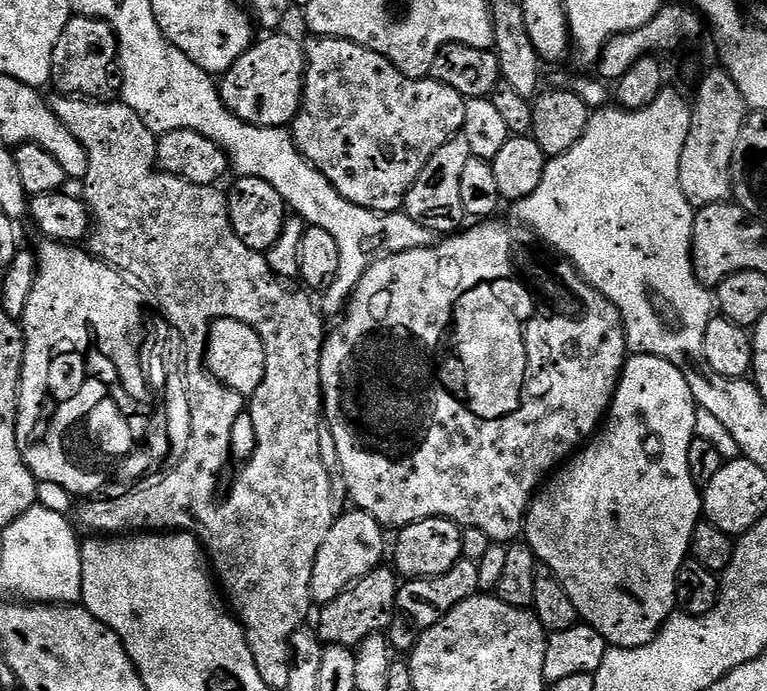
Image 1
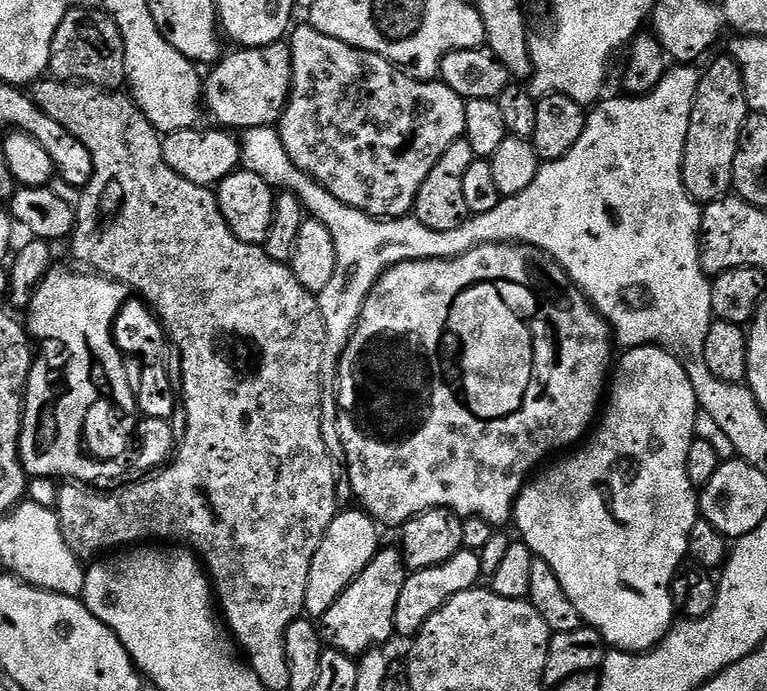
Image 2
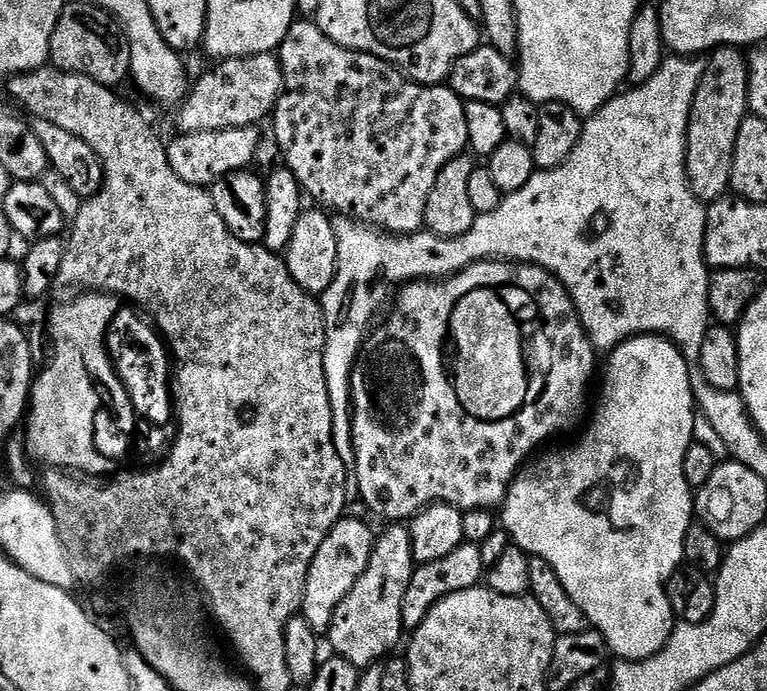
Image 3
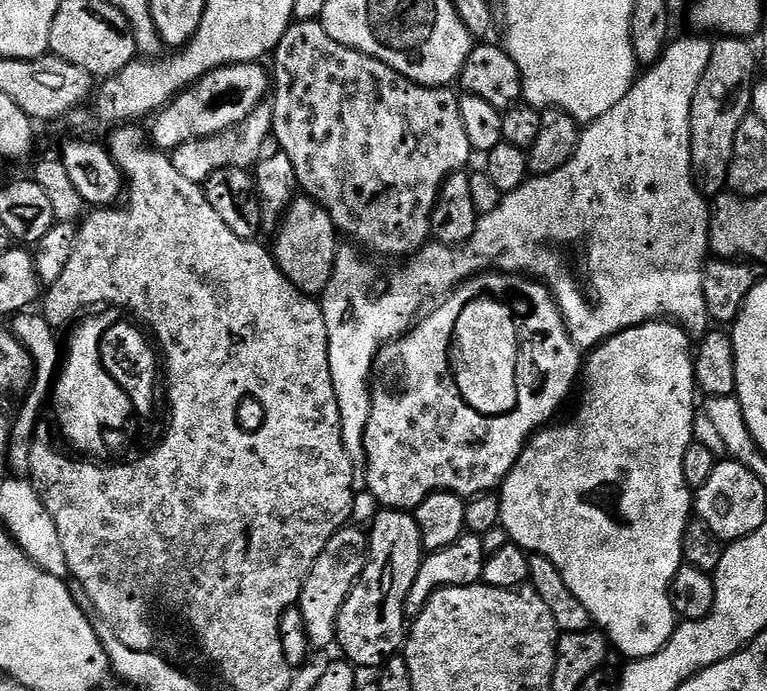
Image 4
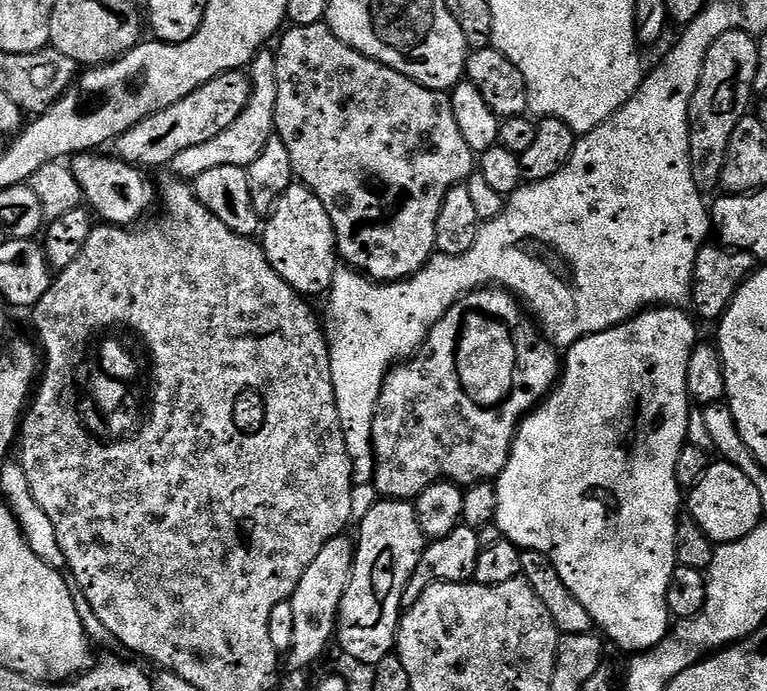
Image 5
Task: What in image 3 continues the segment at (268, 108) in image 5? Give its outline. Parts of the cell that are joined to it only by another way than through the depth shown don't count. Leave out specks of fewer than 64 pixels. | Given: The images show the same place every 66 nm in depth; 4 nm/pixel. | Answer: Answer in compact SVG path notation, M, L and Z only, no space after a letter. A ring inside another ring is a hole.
M259 127L251 128L224 128L221 132L185 132L176 134L171 141L167 141L168 161L170 170L182 178L182 182L190 182L190 186L211 189L212 184L218 179L231 172L242 172L249 167L248 164L256 156L256 151L260 148L260 131Z

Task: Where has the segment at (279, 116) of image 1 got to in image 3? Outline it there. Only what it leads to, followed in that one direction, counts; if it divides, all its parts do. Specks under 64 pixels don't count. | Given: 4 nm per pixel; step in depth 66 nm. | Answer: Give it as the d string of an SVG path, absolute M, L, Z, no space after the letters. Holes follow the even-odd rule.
M267 52L221 60L190 91L179 105L176 124L181 133L221 132L224 128L251 128L259 120L267 121L275 113L278 98L284 92L279 55Z

